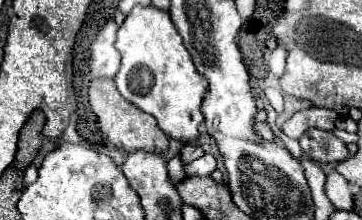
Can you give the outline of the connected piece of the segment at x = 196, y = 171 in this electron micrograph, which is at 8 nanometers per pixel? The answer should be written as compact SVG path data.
M205 153L203 157L191 161L191 165L185 165L183 169L185 169L187 177L195 177L195 175L211 175L215 171L215 167L217 167L215 157L209 155L209 153Z

